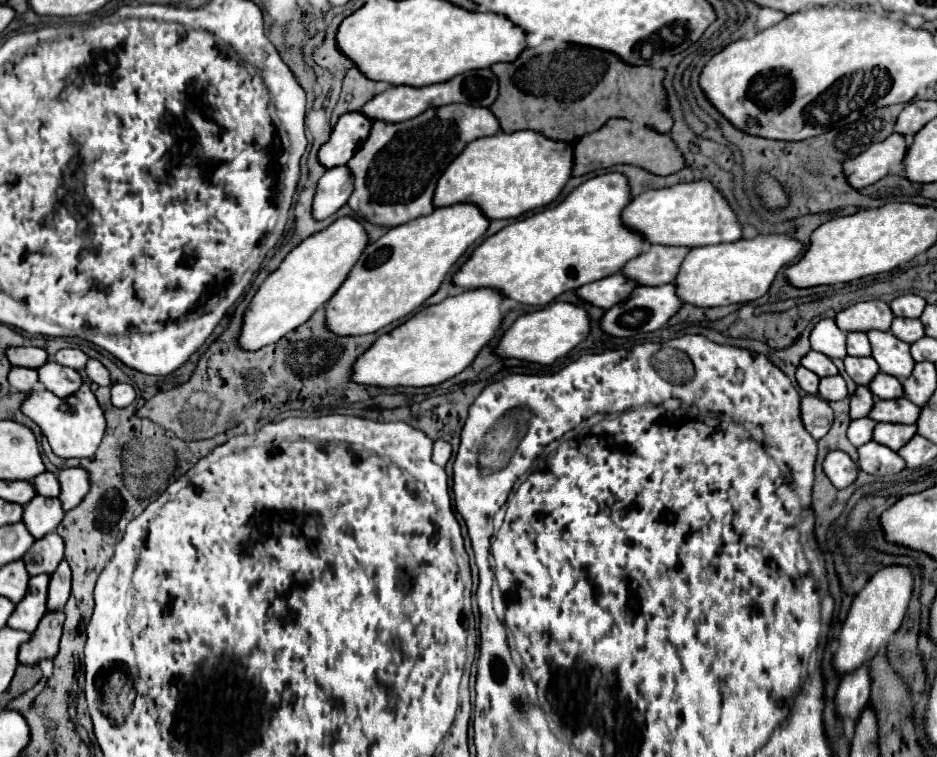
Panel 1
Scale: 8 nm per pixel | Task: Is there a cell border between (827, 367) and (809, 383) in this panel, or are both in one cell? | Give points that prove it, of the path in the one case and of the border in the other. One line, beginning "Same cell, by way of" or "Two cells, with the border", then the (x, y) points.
Two cells, with the border (800, 365), (803, 365), (805, 368), (808, 368), (809, 370), (811, 370), (811, 372), (815, 372), (817, 376), (820, 376), (820, 378)

